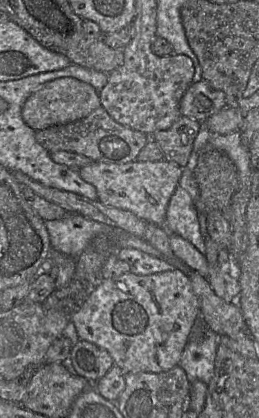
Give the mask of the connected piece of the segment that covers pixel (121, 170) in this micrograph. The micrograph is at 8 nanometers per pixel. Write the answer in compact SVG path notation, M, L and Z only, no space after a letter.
M165 159L157 162L131 161L124 164L92 162L80 168L78 173L85 182L95 187L97 200L103 205L129 211L145 222L165 227L167 207L179 186L183 168Z

